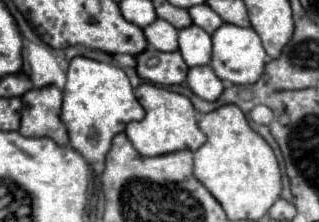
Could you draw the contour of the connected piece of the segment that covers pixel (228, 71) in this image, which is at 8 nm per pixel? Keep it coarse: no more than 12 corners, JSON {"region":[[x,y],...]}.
{"region":[[224,22],[212,34],[220,80],[254,84],[266,52],[252,28]]}

